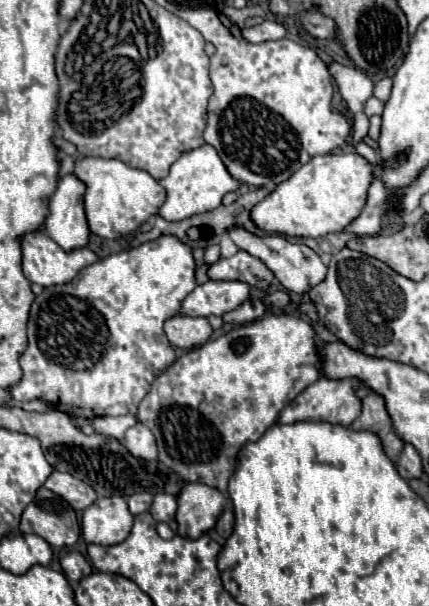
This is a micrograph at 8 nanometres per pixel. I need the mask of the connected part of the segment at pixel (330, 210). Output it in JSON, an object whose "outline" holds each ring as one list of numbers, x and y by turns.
{"outline":[[355,152,313,156,251,210,251,220,263,230,283,236,319,238,329,232,341,232,361,214,371,182,381,176,383,170,403,164,405,158,407,154,399,154,391,160,379,160,377,164,371,164]]}

